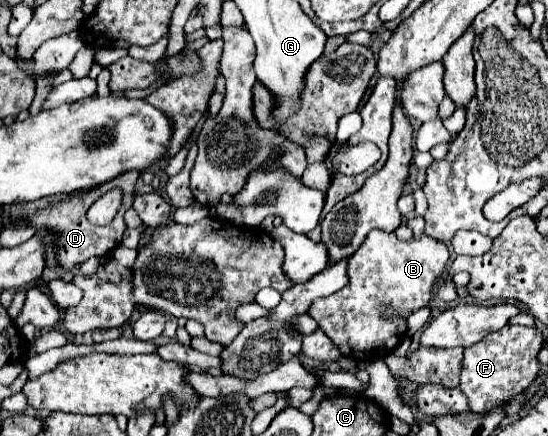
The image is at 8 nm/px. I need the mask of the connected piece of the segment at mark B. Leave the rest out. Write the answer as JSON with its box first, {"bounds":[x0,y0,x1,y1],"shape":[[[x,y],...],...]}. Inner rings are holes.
{"bounds":[309,228,449,360],"shape":[[[375,228],[367,234],[367,240],[361,244],[361,248],[349,258],[349,284],[327,298],[315,300],[309,308],[309,316],[319,324],[319,328],[323,332],[327,332],[327,336],[341,350],[343,356],[347,356],[351,360],[385,358],[403,340],[403,336],[407,332],[405,318],[411,312],[429,304],[431,288],[445,274],[447,262],[449,262],[449,250],[447,250],[445,242],[439,242],[431,236],[423,236],[421,240],[411,238],[407,242],[401,242],[401,240],[397,240],[397,236],[393,232],[383,232],[383,230]],[[383,306],[391,306],[399,314],[397,320],[385,320]]]}

